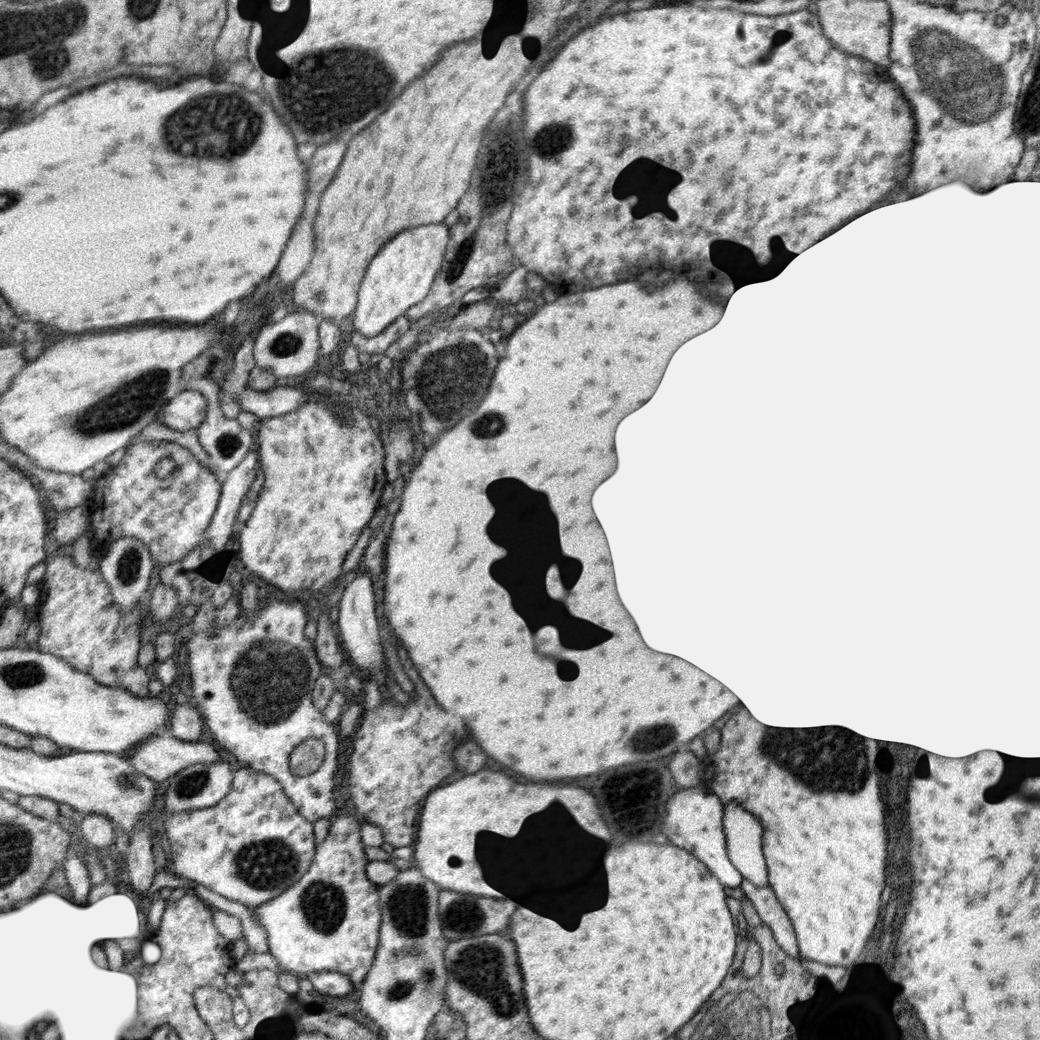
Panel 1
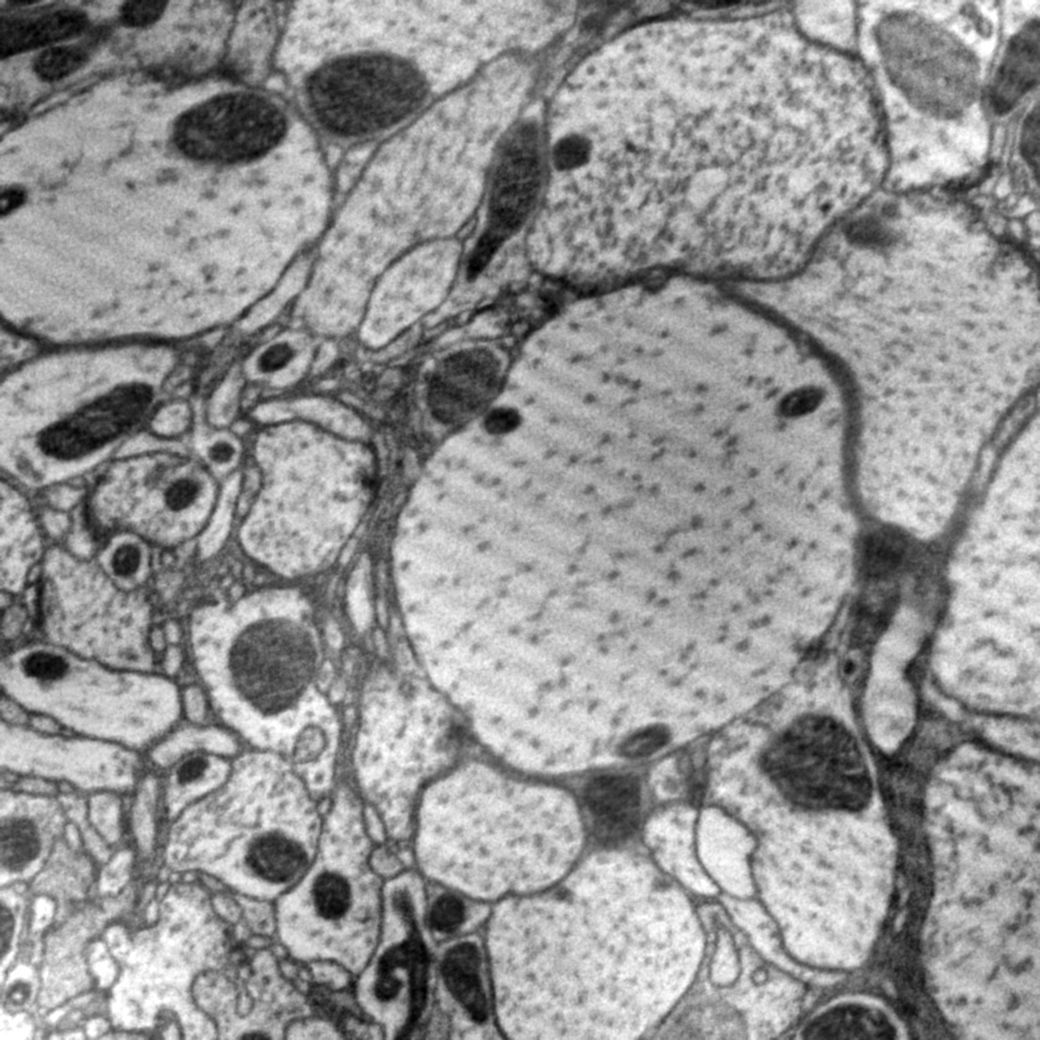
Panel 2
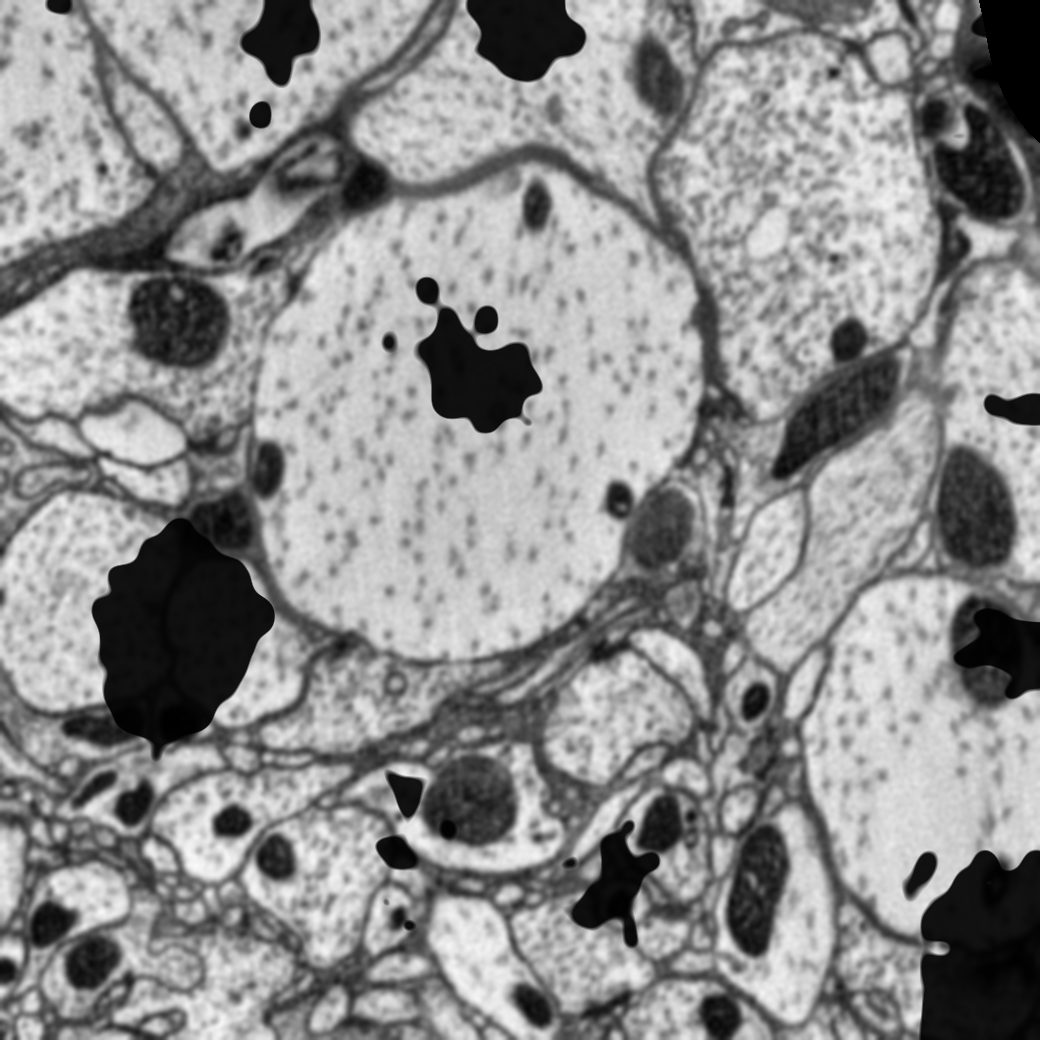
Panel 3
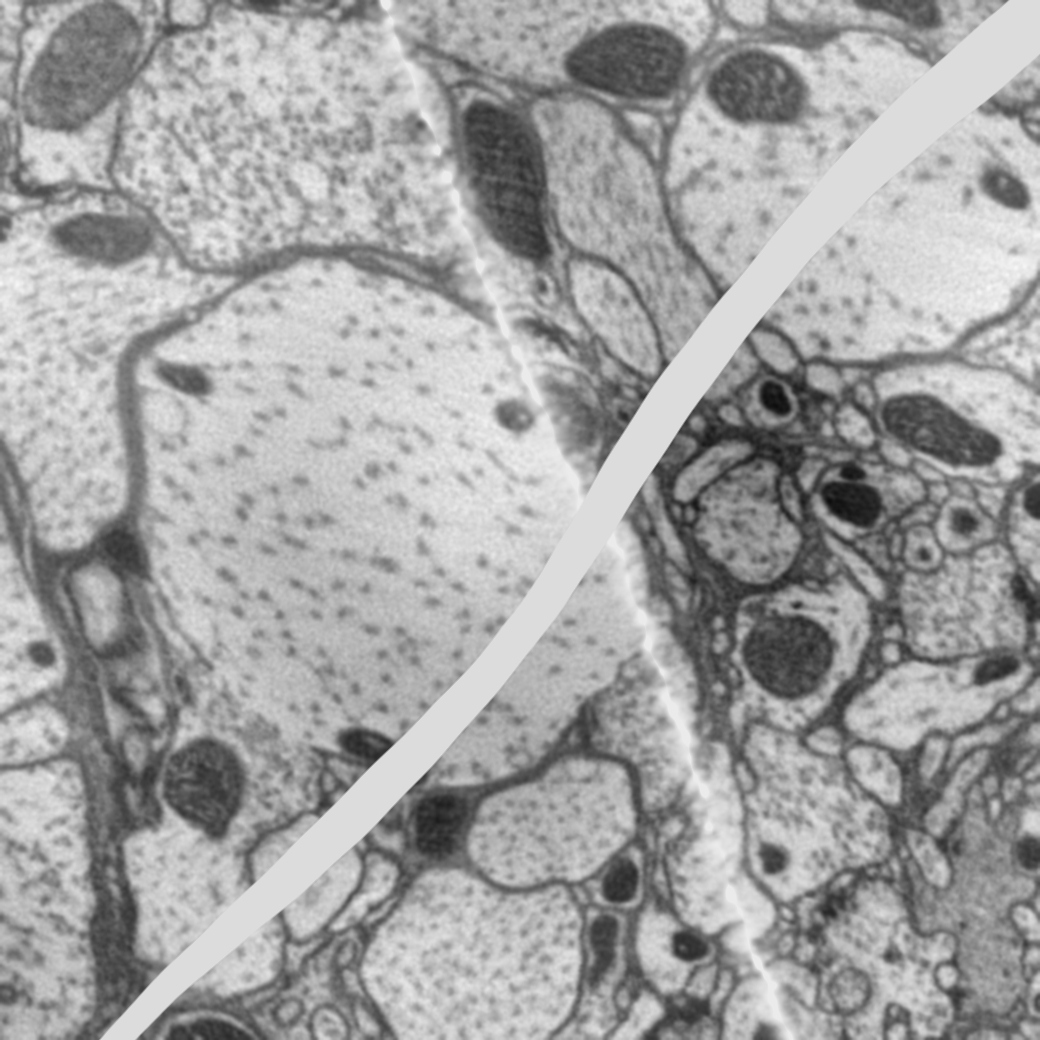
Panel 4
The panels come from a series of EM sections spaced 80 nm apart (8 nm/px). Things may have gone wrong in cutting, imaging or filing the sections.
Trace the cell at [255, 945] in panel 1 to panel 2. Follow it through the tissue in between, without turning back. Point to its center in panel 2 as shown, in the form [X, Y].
[261, 915]

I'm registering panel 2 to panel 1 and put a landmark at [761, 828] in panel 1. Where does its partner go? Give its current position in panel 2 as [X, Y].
[744, 839]

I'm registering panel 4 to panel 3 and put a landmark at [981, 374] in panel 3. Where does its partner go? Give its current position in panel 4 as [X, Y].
[515, 26]

